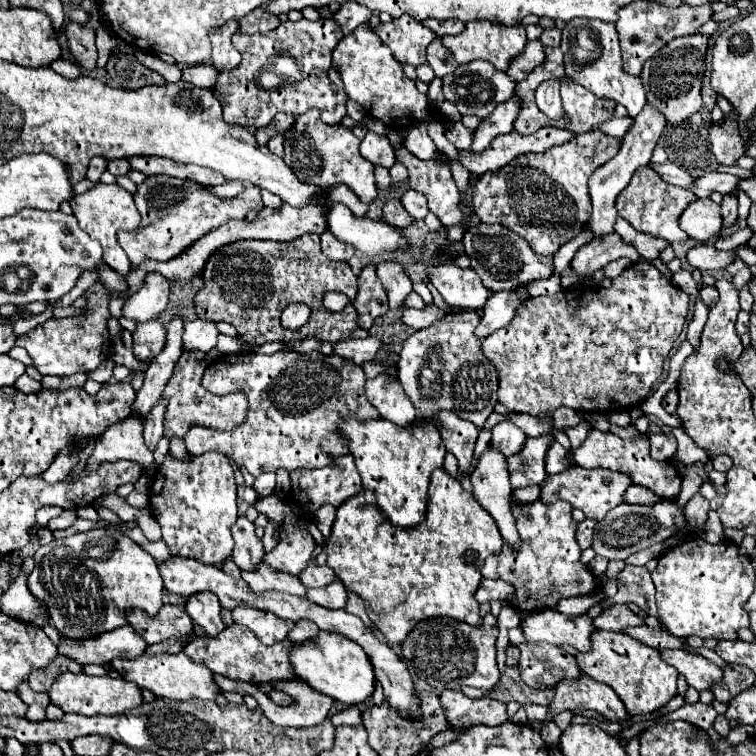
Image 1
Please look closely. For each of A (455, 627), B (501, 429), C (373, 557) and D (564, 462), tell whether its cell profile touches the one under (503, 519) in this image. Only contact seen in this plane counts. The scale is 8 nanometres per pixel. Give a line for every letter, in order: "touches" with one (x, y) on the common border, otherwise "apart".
A: apart
B: touches (498, 449)
C: touches (488, 513)
D: apart

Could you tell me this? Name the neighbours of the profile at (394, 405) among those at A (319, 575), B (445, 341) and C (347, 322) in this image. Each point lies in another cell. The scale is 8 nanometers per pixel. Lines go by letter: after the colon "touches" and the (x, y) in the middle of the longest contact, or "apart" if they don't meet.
A: apart
B: touches (408, 397)
C: apart

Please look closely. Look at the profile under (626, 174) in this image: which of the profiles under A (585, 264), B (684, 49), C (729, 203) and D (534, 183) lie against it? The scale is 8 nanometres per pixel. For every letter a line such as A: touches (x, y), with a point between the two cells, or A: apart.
A: touches (603, 236)
B: touches (658, 111)
C: apart
D: touches (591, 175)

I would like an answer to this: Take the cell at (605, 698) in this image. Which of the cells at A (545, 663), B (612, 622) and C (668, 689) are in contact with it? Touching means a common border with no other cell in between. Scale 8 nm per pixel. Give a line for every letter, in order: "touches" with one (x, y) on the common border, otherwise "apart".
A: touches (568, 679)
B: apart
C: touches (612, 689)

